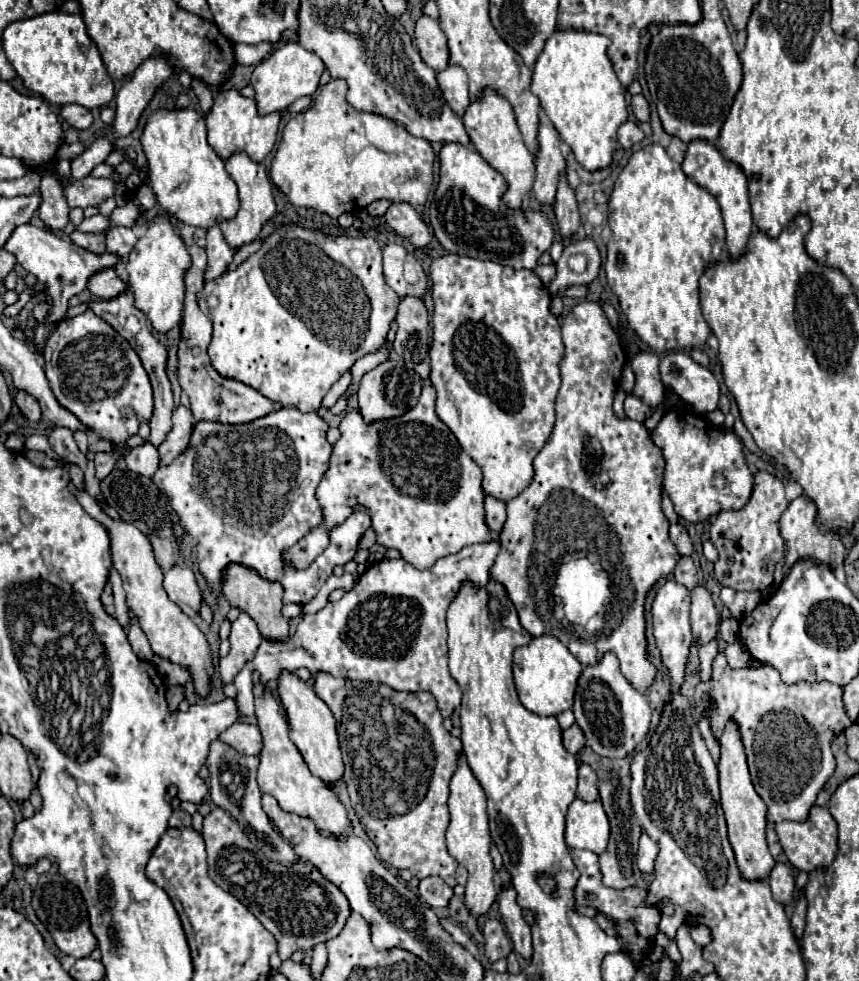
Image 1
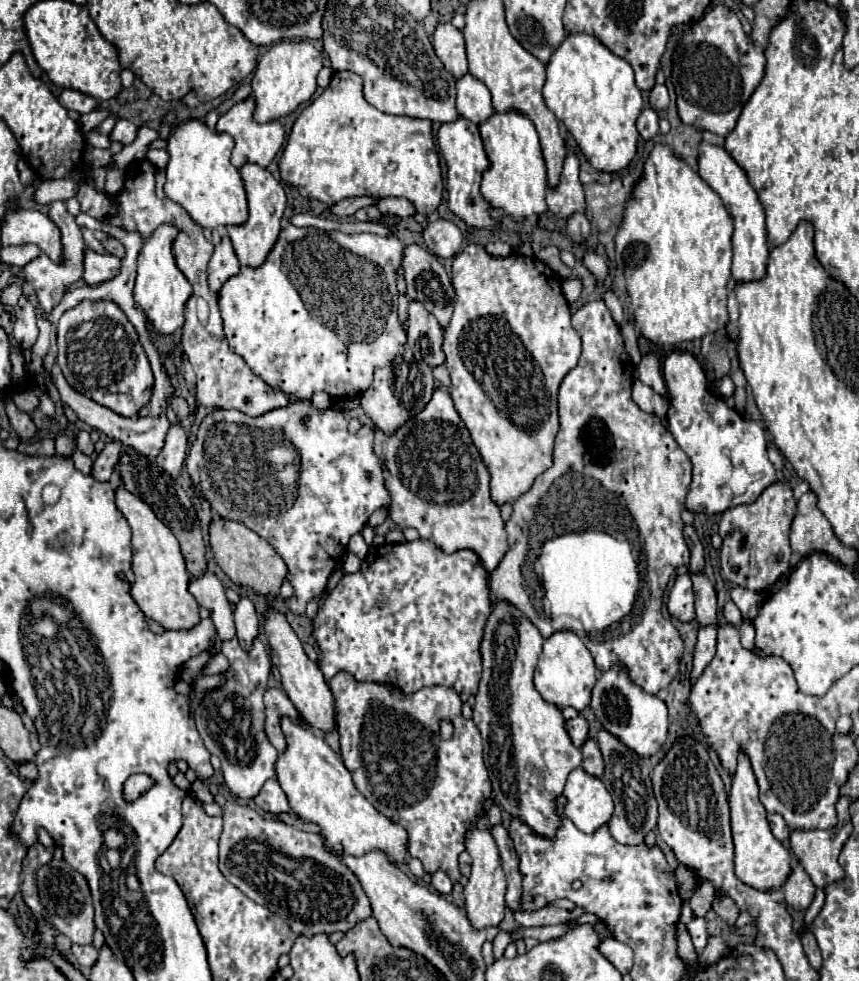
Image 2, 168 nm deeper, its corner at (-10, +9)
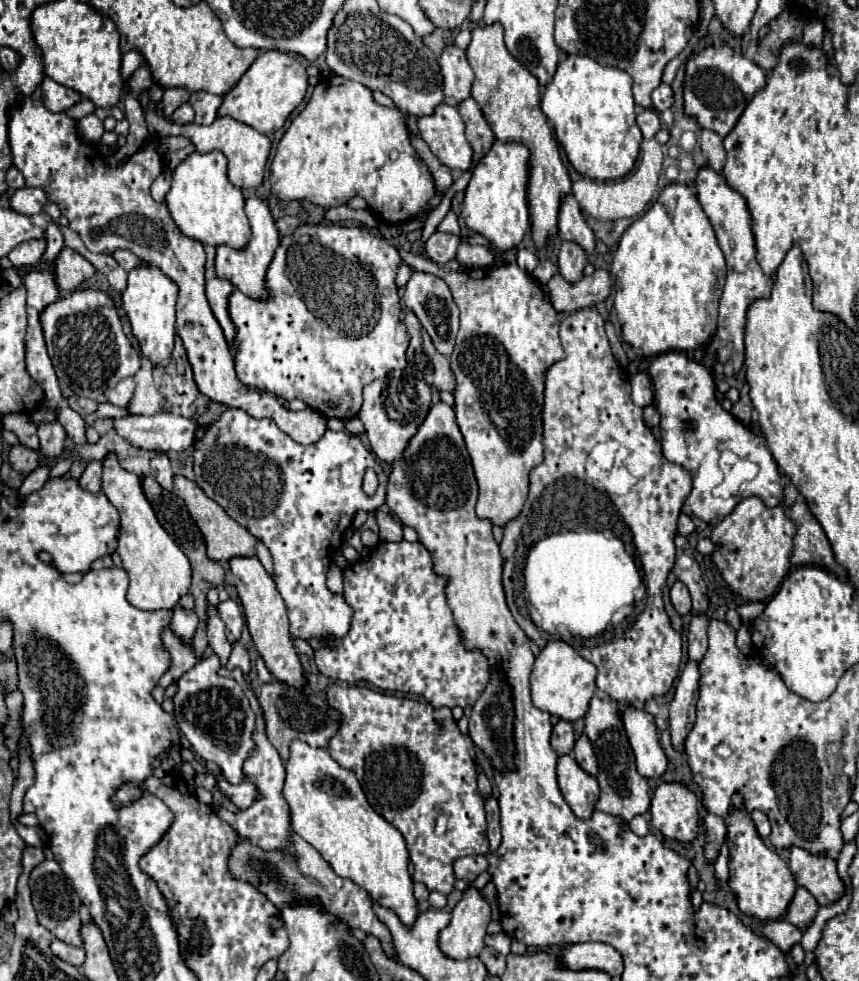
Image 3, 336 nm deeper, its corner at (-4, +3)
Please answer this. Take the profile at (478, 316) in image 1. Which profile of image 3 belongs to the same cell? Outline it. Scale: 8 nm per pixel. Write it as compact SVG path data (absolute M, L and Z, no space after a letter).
M399 248L405 264L416 270L428 270L444 278L450 286L456 306L460 308L460 332L456 336L456 350L450 356L450 364L456 376L456 420L462 430L472 468L478 480L478 518L490 520L496 526L506 526L516 518L528 498L528 472L542 462L542 402L544 402L544 370L564 358L564 350L558 338L556 310L548 302L540 284L516 264L488 266L460 272L444 272L428 258L418 258Z

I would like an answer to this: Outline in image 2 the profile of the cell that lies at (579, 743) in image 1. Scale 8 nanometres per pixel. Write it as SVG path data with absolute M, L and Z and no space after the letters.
M578 714L572 720L568 720L566 722L566 730L568 730L570 740L574 742L576 748L580 748L586 742L586 738L588 738L588 722L586 722L586 718L582 714Z

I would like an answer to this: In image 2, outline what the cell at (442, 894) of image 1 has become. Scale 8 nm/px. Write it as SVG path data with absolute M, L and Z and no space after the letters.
M436 870L436 872L432 874L432 886L434 886L442 896L446 896L446 894L452 892L452 880L448 878L448 874L446 874L444 870Z

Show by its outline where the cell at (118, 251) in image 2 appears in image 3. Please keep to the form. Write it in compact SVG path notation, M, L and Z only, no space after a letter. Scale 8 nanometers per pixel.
M116 250L114 252L114 258L116 258L116 262L126 270L126 272L130 272L132 268L138 268L138 266L148 266L148 262L144 262L144 260L140 260L134 252L130 252L130 250Z

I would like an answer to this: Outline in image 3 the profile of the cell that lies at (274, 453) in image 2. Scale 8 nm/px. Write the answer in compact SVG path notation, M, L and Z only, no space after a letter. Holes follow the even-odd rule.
M240 408L226 410L220 420L212 422L206 434L194 444L194 472L196 484L216 500L228 516L236 518L258 540L262 540L274 560L274 582L286 600L292 638L326 638L346 636L352 620L352 606L342 594L334 594L326 586L326 572L332 564L336 550L342 544L342 536L350 526L358 510L372 512L386 500L388 478L376 458L362 446L360 438L348 432L332 432L320 438L320 442L302 446L292 444L292 438L284 434L272 418L252 418ZM368 468L374 468L378 487L374 496L366 496L362 490L362 478Z

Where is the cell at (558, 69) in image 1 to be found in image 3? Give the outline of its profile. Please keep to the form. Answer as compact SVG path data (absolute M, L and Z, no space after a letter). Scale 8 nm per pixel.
M568 56L558 64L554 80L544 90L542 112L550 120L568 162L584 178L618 180L634 168L642 132L636 124L632 78L624 70L600 66L588 56Z

